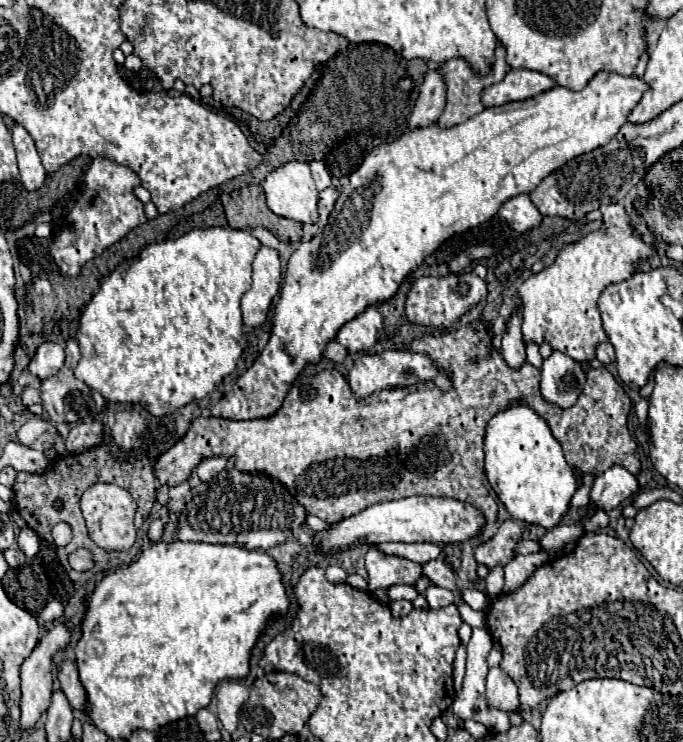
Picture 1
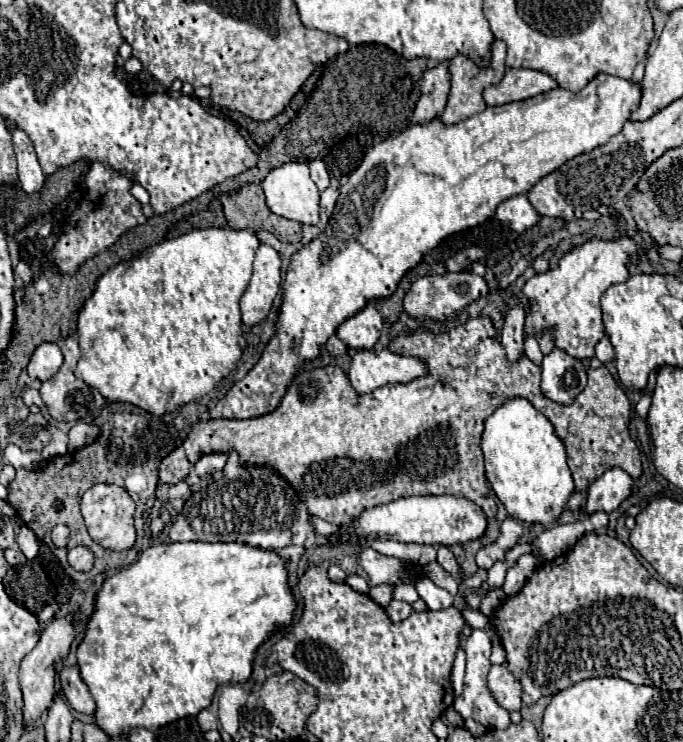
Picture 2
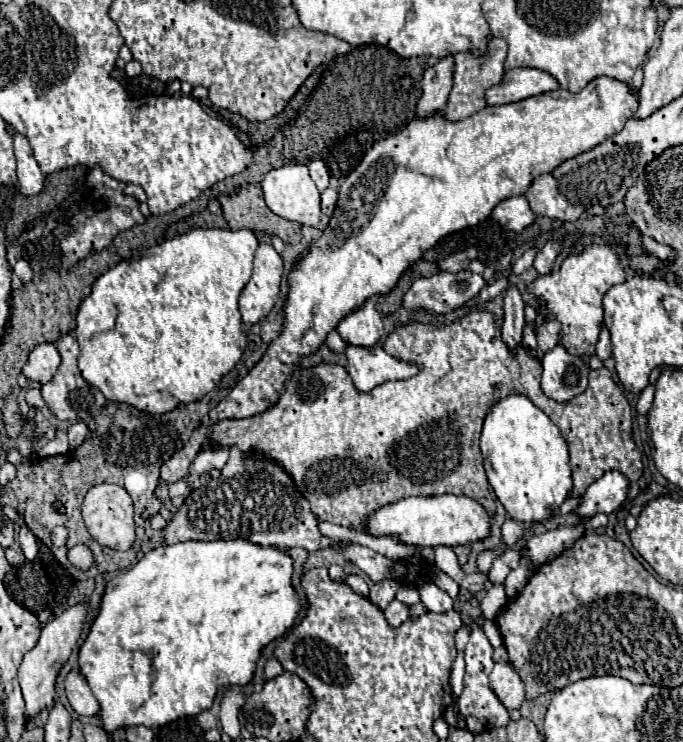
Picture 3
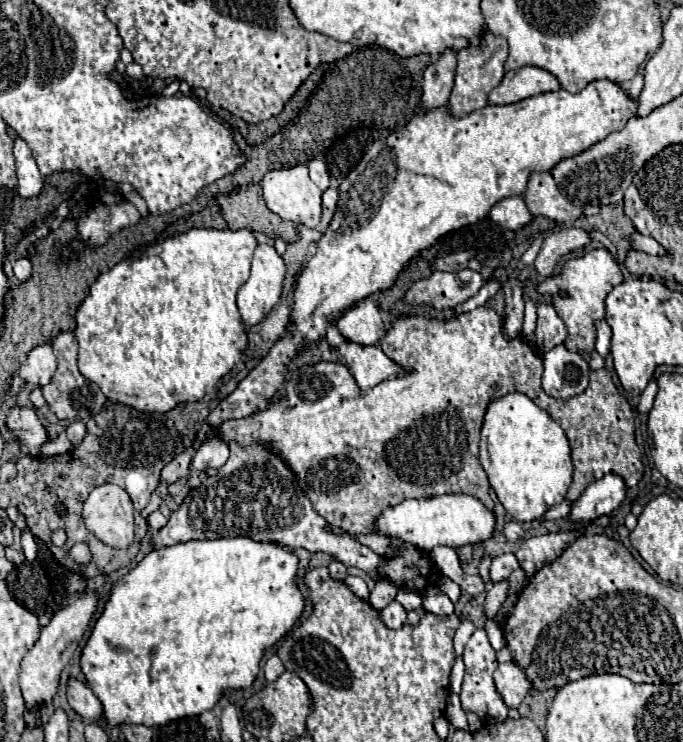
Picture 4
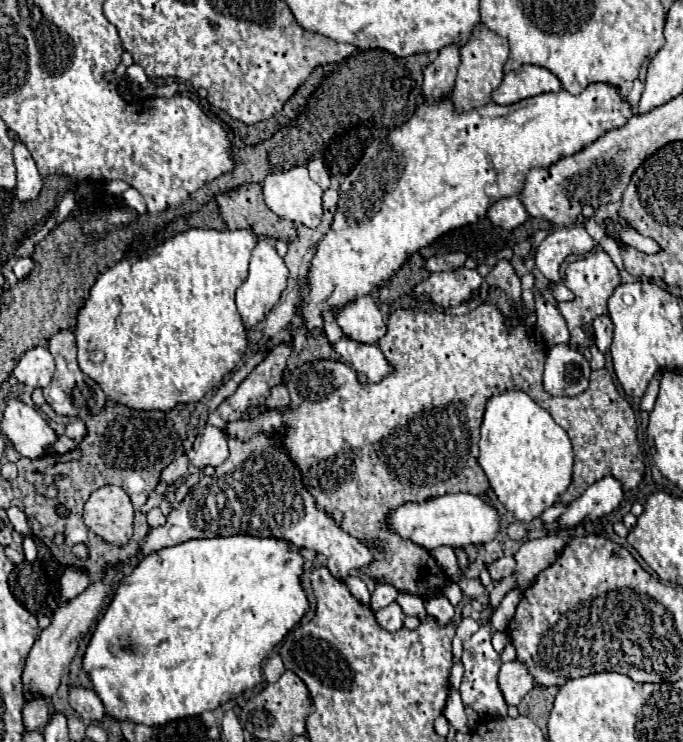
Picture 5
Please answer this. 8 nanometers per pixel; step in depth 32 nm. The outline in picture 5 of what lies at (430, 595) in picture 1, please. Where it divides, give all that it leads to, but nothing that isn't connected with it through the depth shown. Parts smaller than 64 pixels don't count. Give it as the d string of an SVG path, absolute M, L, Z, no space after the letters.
M444 594L436 596L436 600L424 600L424 606L426 612L438 620L438 624L448 624L454 618L454 606Z

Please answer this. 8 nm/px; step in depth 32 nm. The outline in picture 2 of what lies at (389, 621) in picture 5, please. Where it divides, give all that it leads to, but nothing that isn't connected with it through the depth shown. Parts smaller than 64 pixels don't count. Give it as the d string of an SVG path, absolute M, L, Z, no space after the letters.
M392 600L390 604L388 604L388 608L386 608L386 612L388 612L388 616L390 616L390 620L394 620L394 622L402 622L410 612L412 612L412 606L408 604L408 602L400 602L400 600Z

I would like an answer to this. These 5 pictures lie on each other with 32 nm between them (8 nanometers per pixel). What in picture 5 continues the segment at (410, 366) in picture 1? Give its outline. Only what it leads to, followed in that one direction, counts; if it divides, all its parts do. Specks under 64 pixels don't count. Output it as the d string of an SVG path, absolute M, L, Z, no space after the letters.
M344 336L334 344L334 350L354 368L360 384L376 384L392 372L392 366L376 344L360 344Z

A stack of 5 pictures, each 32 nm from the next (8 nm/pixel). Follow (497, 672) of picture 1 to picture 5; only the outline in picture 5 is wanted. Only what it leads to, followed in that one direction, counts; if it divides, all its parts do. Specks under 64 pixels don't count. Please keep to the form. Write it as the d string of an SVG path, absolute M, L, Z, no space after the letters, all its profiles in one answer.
M518 660L500 666L498 684L508 706L518 706L522 698L536 686L534 678L528 674L528 668Z

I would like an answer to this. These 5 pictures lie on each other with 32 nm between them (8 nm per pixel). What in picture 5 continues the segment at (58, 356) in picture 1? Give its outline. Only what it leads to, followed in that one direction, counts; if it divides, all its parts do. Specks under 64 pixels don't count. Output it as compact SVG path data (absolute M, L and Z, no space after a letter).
M38 346L28 350L12 372L12 376L20 384L26 384L32 388L48 386L52 380L52 374L54 374L54 360L52 360L52 354L48 352L48 346Z

